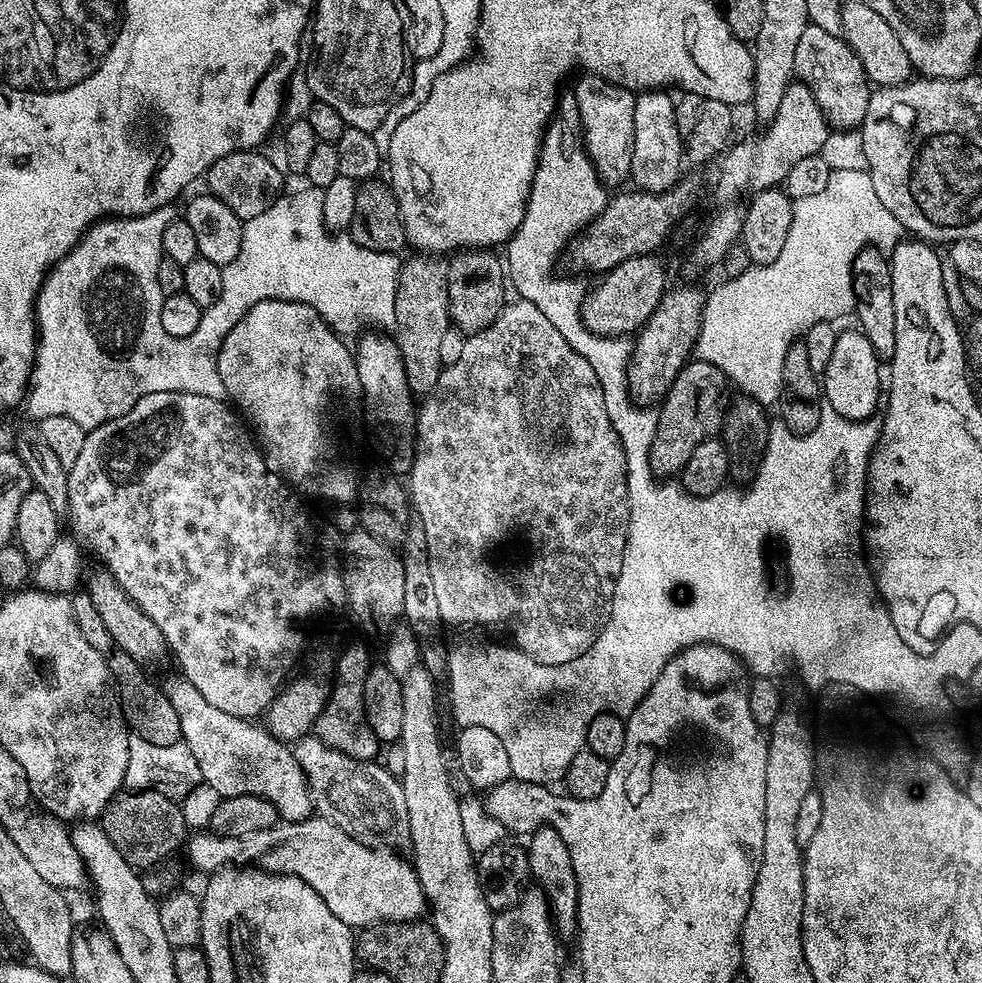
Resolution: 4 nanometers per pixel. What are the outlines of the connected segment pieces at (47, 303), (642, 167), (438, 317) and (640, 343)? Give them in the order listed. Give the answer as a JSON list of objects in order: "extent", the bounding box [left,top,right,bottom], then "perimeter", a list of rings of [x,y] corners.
[{"extent":[27,207,224,430],"perimeter":[[[171,207],[159,208],[145,216],[121,216],[97,220],[76,245],[62,257],[44,278],[40,294],[36,297],[36,327],[38,343],[36,345],[36,363],[32,370],[30,391],[27,403],[32,403],[33,421],[50,418],[54,414],[62,414],[62,418],[71,418],[86,430],[91,430],[110,422],[114,418],[122,418],[146,394],[154,394],[163,390],[183,390],[186,394],[202,394],[203,396],[224,396],[222,374],[212,376],[212,344],[164,344],[166,330],[162,330],[162,302],[164,291],[158,286],[158,266],[166,257],[162,250],[162,234],[166,226],[174,218]]]},{"extent":[631,90,686,192],"perimeter":[[[644,90],[634,106],[634,158],[631,183],[645,192],[665,192],[681,179],[680,163],[686,160],[686,144],[674,122],[676,105],[664,90]]]},{"extent":[394,254,450,398],"perimeter":[[[412,254],[400,265],[398,290],[394,290],[394,339],[406,370],[406,382],[413,397],[427,398],[438,382],[444,364],[440,355],[442,334],[450,326],[448,319],[448,260],[436,254]]]},{"extent":[628,284,706,406],"perimeter":[[[680,284],[665,291],[654,314],[634,336],[632,357],[628,359],[628,397],[633,402],[654,406],[663,400],[668,387],[693,355],[705,307],[706,292],[696,284]]]}]

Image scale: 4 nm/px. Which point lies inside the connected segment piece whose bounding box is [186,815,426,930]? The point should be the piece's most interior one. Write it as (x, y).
(363, 886)

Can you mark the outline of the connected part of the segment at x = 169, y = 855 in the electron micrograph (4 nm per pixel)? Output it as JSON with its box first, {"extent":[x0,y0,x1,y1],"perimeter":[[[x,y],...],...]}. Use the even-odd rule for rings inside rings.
{"extent":[98,790,190,898],"perimeter":[[[121,790],[116,793],[110,803],[104,808],[104,812],[98,818],[98,823],[106,838],[118,846],[118,854],[130,862],[130,866],[138,875],[140,881],[153,898],[163,898],[177,887],[176,879],[180,876],[180,868],[176,865],[176,855],[181,855],[186,841],[189,839],[190,830],[182,818],[182,810],[177,801],[171,800],[161,792],[149,792],[147,790]]]}

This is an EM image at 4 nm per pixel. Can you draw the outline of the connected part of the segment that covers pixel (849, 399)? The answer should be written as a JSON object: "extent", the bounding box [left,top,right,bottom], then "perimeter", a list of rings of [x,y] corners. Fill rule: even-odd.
{"extent":[822,330,882,420],"perimeter":[[[859,330],[841,331],[834,342],[834,354],[830,364],[822,373],[822,396],[838,414],[848,420],[868,420],[873,415],[876,403],[882,400],[882,362],[874,354],[874,346],[870,346],[870,338]]]}

